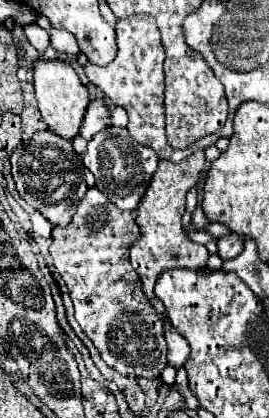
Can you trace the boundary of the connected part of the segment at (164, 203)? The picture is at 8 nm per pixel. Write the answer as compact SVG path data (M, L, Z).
M203 150L193 153L191 157L183 159L181 163L171 163L171 161L159 161L159 167L135 211L137 225L141 229L141 237L137 243L131 247L131 265L139 273L143 281L143 293L147 299L153 299L153 287L157 277L175 267L187 267L187 269L203 269L207 263L207 249L205 245L193 243L187 235L183 235L181 229L181 217L185 213L186 195L191 187L197 185L199 177L203 175L205 169L205 153Z

